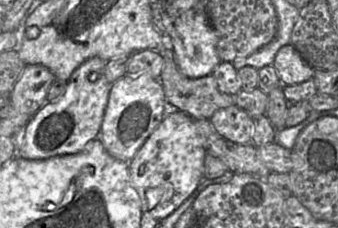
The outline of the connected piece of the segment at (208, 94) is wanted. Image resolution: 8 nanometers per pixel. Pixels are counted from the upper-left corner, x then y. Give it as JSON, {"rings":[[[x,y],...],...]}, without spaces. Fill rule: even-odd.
{"rings":[[[167,46],[165,50],[160,52],[164,57],[164,67],[160,76],[160,82],[163,86],[168,105],[188,114],[193,119],[208,120],[217,110],[235,105],[233,96],[220,90],[213,75],[196,79],[188,78],[181,73],[176,63],[175,54],[170,46]]]}

